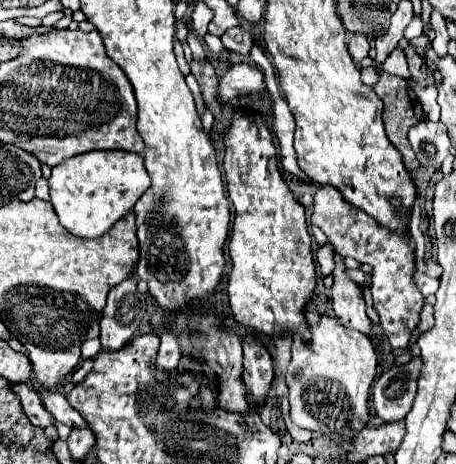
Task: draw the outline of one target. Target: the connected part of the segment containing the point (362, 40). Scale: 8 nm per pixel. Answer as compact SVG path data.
M353 34L349 40L349 54L355 62L361 62L363 58L369 56L369 38L365 38L365 34Z

